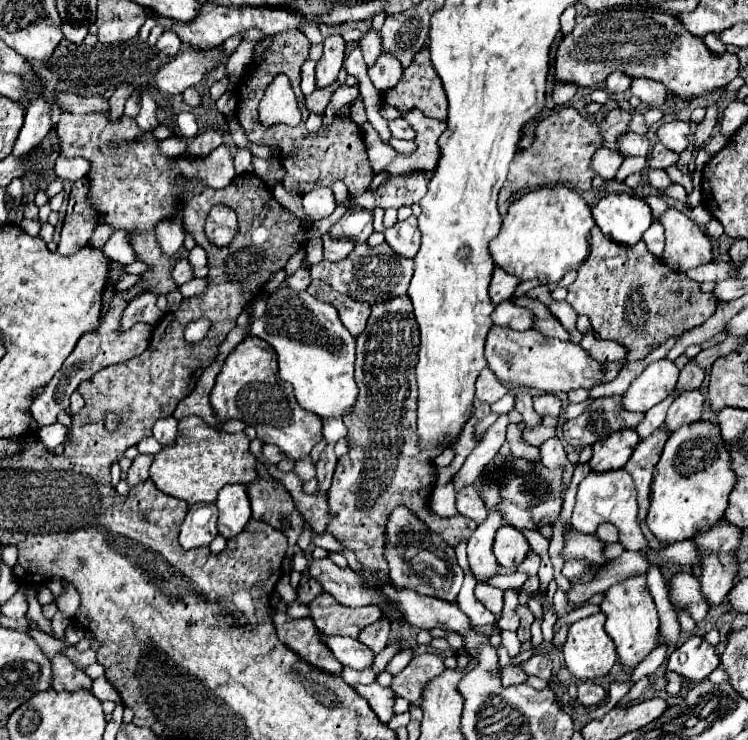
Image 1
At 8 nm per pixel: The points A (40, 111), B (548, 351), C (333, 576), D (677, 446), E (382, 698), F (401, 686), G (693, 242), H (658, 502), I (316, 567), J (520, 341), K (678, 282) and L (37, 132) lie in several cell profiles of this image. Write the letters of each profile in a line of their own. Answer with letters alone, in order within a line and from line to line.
A L
B J
C I
D H
E
F
G
K

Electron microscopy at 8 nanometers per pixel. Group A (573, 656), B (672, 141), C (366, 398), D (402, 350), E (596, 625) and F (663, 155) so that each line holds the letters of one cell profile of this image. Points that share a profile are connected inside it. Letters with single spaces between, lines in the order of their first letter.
A E
B
C D
F

